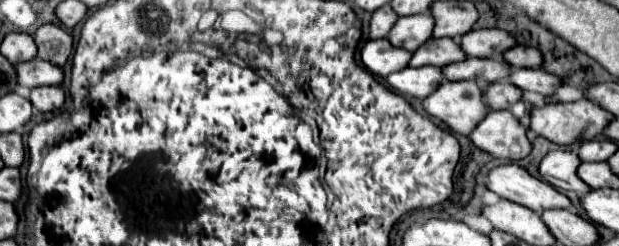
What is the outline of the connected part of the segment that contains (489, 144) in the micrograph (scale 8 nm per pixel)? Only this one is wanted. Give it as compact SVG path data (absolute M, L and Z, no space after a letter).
M489 111L469 133L469 139L481 151L507 161L519 161L531 151L525 129L509 111Z

